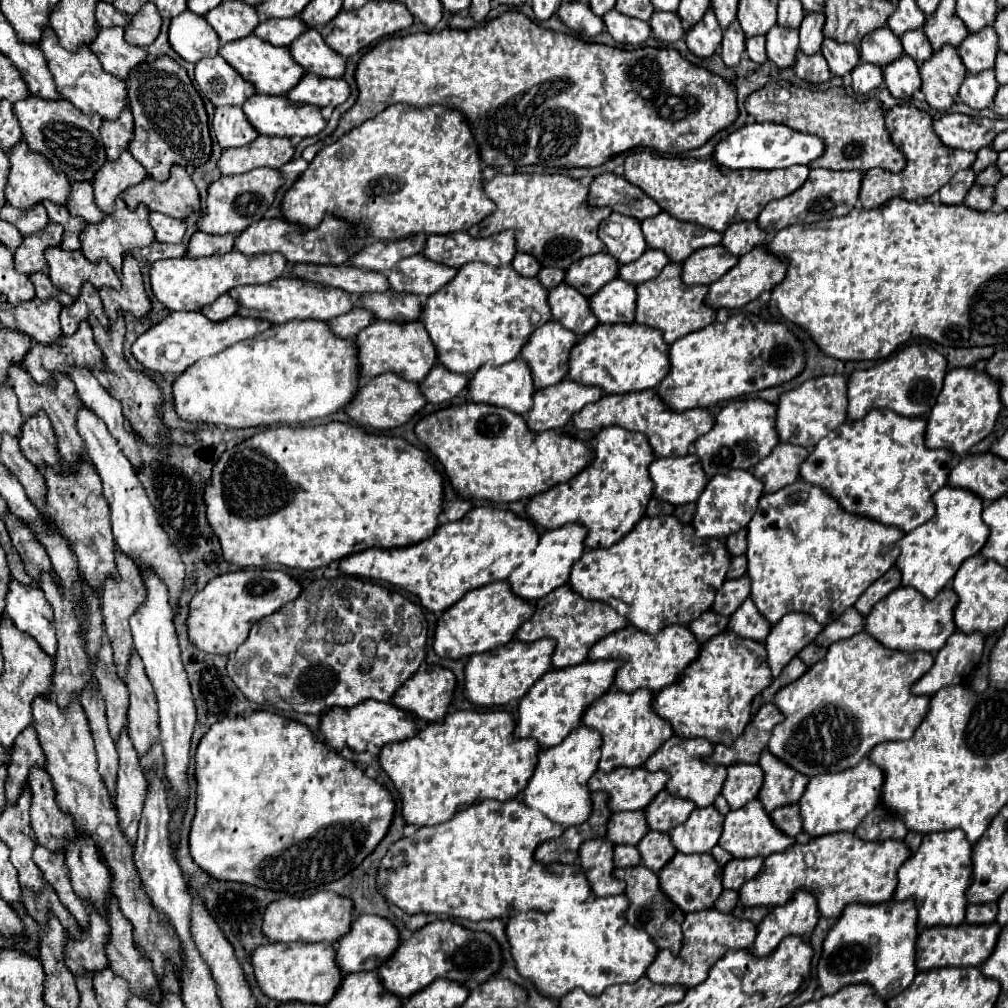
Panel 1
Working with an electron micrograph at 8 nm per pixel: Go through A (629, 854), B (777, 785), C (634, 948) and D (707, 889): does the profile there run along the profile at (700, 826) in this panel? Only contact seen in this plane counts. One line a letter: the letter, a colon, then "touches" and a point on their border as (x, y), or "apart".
A: apart
B: apart
C: apart
D: touches (693, 853)

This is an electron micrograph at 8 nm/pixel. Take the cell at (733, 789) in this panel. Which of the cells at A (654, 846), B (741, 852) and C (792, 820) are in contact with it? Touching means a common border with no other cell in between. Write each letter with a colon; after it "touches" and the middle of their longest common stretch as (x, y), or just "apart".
A: apart
B: touches (745, 804)
C: apart

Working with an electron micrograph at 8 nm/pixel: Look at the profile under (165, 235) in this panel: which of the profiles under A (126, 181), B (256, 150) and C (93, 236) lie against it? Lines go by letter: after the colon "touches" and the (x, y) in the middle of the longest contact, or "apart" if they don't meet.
A: apart
B: apart
C: touches (151, 226)

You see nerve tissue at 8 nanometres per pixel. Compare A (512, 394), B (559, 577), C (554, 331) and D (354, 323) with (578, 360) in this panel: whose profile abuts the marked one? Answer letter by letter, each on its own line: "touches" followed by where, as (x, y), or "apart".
A: apart
B: apart
C: touches (569, 357)
D: apart

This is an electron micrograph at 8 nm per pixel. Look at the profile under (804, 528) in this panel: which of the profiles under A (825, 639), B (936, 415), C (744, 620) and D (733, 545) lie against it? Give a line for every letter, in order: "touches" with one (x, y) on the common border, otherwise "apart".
A: touches (839, 616)
B: apart
C: touches (760, 611)
D: touches (745, 541)

